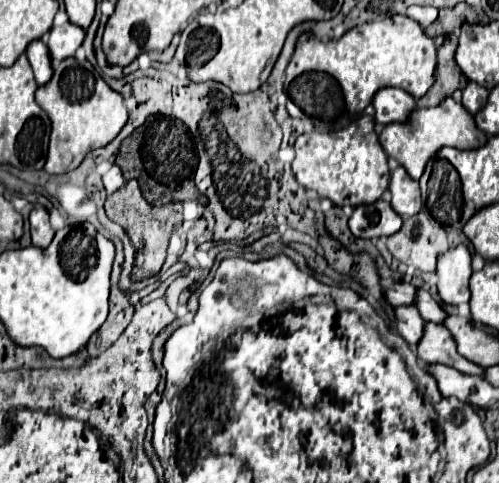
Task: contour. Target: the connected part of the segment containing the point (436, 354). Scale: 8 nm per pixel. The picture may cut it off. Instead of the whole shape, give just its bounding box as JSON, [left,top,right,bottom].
[417,322,483,374]

